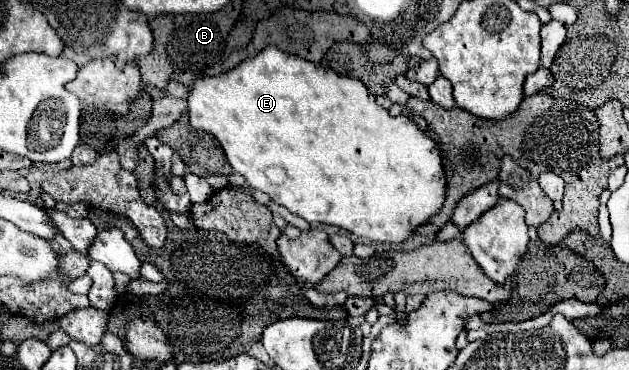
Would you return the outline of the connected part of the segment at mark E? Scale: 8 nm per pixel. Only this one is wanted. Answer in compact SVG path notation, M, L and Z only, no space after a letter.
M272 45L266 47L256 57L242 61L240 65L236 65L228 73L198 79L190 91L190 97L188 97L188 111L190 111L190 125L194 129L204 129L204 131L212 133L220 141L220 145L228 157L228 163L232 165L234 171L238 171L246 179L246 183L250 187L264 191L272 201L284 205L288 211L296 213L298 217L306 219L308 223L338 225L338 227L342 227L342 229L346 229L358 237L366 237L366 239L380 241L380 243L400 245L406 239L410 239L420 225L428 223L430 217L438 215L442 205L444 205L446 177L444 177L444 169L442 169L440 149L436 147L432 137L428 137L424 131L420 131L418 125L408 115L402 113L402 115L392 117L384 107L380 107L376 103L376 97L372 97L368 93L368 89L364 87L362 81L338 75L332 69L318 67L306 59L282 53L278 47L272 47Z

